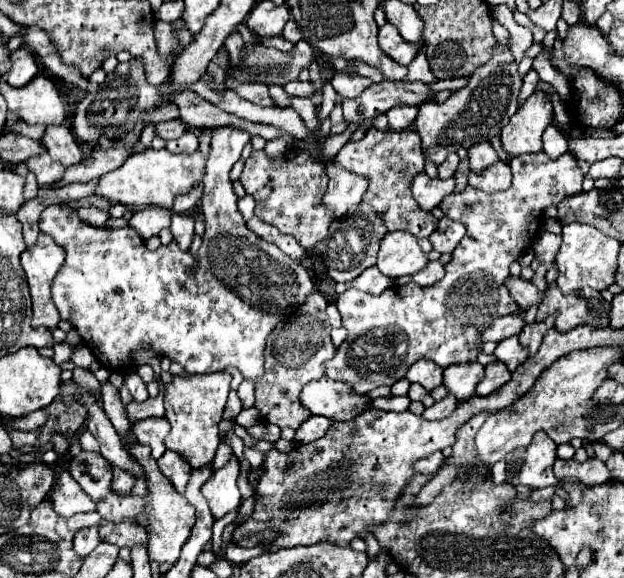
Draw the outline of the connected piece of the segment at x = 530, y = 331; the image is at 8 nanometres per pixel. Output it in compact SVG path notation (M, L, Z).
M547 318L545 322L535 322L535 324L525 324L525 330L521 330L519 334L519 342L523 346L529 348L529 358L533 358L543 342L543 336L547 334L547 330L551 328L551 318Z

